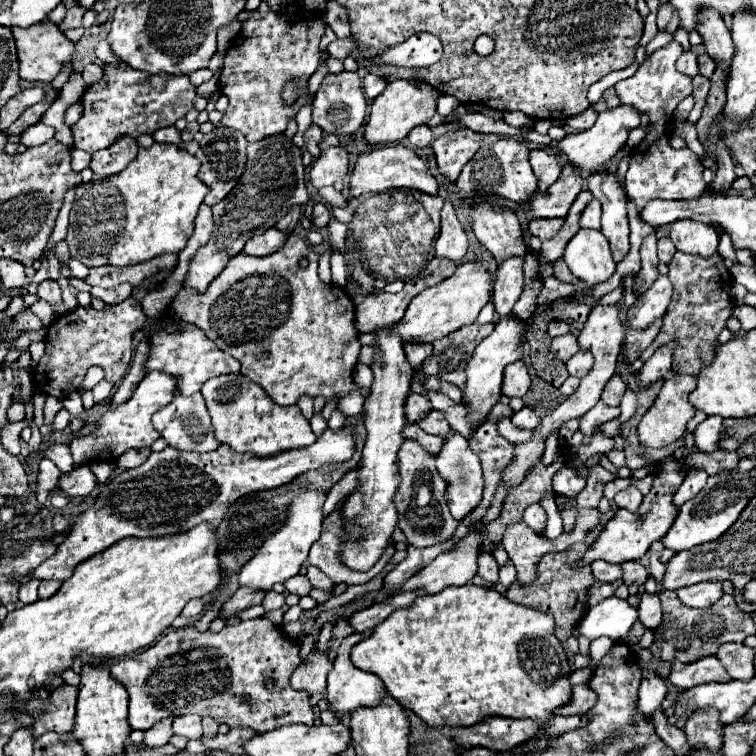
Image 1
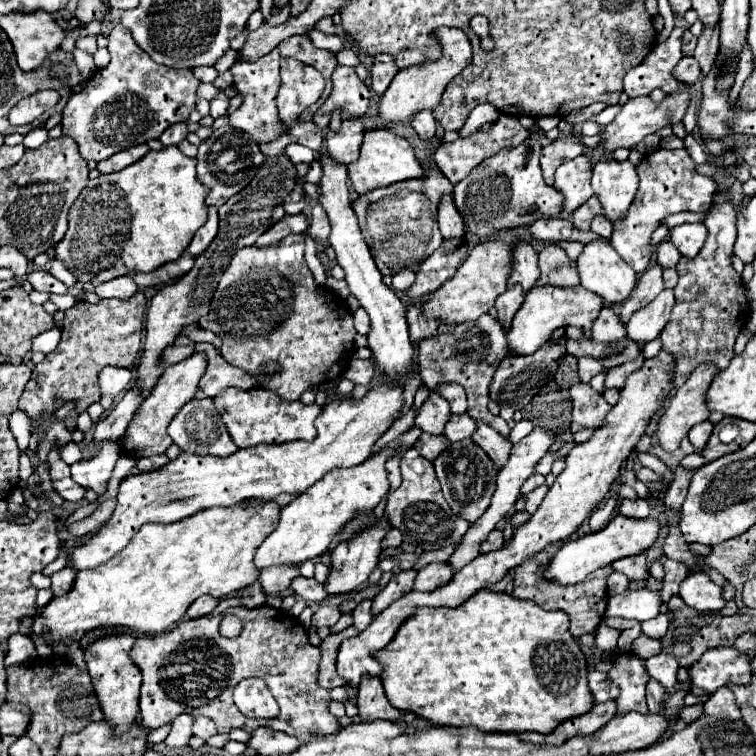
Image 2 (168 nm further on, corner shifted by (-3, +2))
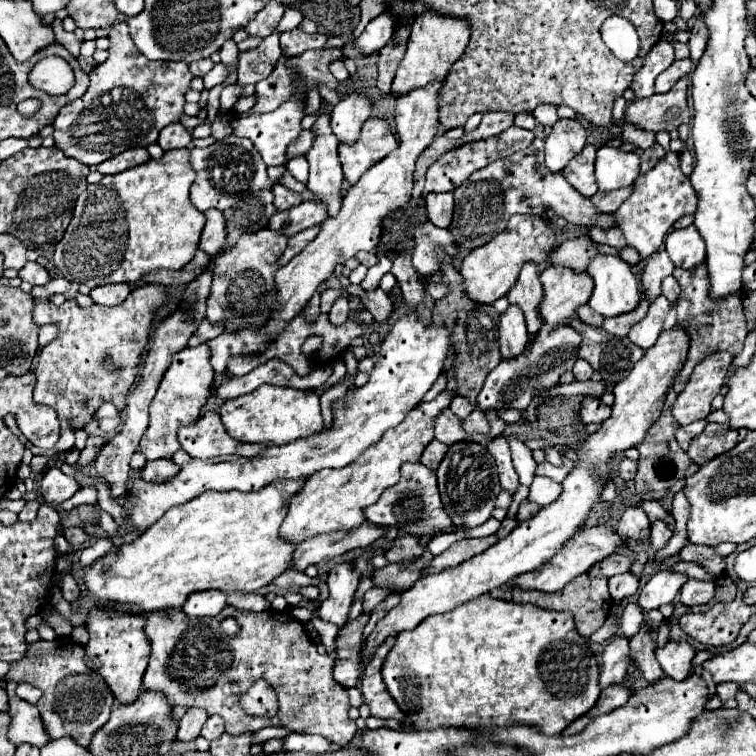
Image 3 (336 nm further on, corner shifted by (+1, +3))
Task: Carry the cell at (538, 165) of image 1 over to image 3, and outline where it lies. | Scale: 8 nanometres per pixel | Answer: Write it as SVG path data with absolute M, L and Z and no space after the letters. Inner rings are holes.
M559 119L545 139L545 163L551 173L559 173L583 147L585 127L577 119Z

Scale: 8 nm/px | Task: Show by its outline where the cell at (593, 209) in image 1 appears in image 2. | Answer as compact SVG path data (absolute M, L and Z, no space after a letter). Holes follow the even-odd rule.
M597 216L597 218L593 220L593 224L591 224L591 230L593 230L595 234L599 234L601 238L609 240L611 234L613 234L613 224L611 224L605 216Z

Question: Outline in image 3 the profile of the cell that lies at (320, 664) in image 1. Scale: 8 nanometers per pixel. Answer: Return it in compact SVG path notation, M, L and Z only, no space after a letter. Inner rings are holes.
M359 615L355 621L349 621L339 629L335 639L335 667L333 679L343 687L355 687L359 671L359 651L363 645L363 627L369 615Z

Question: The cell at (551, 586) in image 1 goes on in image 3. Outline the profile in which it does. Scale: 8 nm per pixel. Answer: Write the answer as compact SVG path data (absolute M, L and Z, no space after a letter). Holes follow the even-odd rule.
M579 575L573 579L569 585L565 585L561 591L555 593L545 593L545 591L527 591L521 589L519 585L511 585L513 589L513 601L515 603L533 603L543 609L553 609L553 611L569 611L575 617L575 629L579 631L581 637L589 637L593 631L597 631L611 609L611 595L607 591L607 577L589 577L589 575Z

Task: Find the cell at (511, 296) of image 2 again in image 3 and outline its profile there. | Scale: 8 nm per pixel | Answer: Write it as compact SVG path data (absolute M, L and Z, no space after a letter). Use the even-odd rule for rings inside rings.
M509 305L507 311L499 319L499 343L501 343L501 355L503 357L515 357L515 353L521 353L529 341L525 317L517 305Z

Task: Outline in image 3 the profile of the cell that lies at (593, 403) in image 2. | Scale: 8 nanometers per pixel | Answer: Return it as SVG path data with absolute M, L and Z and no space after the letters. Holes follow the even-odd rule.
M591 395L583 397L581 411L579 411L579 417L583 423L601 423L605 417L609 417L609 413L611 413L611 407L605 405L599 397L591 397Z

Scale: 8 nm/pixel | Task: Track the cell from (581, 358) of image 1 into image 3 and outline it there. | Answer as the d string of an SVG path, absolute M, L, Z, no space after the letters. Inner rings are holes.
M577 359L575 365L573 365L573 373L575 373L577 381L587 381L587 379L591 379L593 369L591 369L591 365L585 359Z

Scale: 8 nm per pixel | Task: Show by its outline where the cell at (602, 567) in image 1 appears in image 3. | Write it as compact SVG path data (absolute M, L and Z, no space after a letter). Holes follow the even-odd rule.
M621 573L609 579L609 593L615 601L631 597L639 587L639 579L633 573Z

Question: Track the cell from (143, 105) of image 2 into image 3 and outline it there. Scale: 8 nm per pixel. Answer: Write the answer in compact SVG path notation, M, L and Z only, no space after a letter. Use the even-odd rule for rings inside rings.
M115 23L111 25L109 31L109 57L105 63L97 65L91 73L89 73L89 89L83 97L71 101L69 105L65 105L59 115L53 121L55 133L55 147L59 147L67 157L73 157L85 165L99 165L105 159L111 159L115 155L119 155L125 149L133 149L133 147L147 147L149 143L155 143L159 137L159 131L163 127L167 127L169 123L179 121L179 117L183 115L183 105L185 105L185 93L189 91L191 79L193 75L189 73L189 65L181 63L181 61L151 61L145 55L139 53L139 49L135 47L127 25Z

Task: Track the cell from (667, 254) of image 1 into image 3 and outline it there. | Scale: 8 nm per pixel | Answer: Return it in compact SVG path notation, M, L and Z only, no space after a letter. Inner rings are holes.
M657 251L653 257L649 257L645 269L643 269L643 289L649 293L649 301L655 301L661 295L661 281L663 277L671 275L675 269L673 261L669 259L667 251Z

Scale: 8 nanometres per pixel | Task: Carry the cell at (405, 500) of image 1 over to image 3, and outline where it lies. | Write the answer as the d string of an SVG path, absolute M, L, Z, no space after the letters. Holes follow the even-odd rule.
M405 463L405 465L401 465L399 483L385 489L383 495L379 497L379 501L373 503L367 509L367 521L375 523L375 525L395 525L399 529L399 533L419 535L419 537L429 535L431 539L441 535L443 529L453 527L451 519L447 517L447 513L445 513L445 509L441 505L435 471L431 471L429 467L425 467L421 463Z

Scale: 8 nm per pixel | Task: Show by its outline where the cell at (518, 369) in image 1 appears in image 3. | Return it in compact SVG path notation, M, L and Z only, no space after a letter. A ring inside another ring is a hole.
M543 325L535 339L529 341L523 353L519 353L513 359L503 359L485 379L483 389L477 397L481 409L519 409L525 411L529 403L533 401L537 391L551 389L557 385L559 377L573 369L573 363L577 361L577 349L581 343L581 335L571 325L557 325L557 329L549 329L549 325Z

